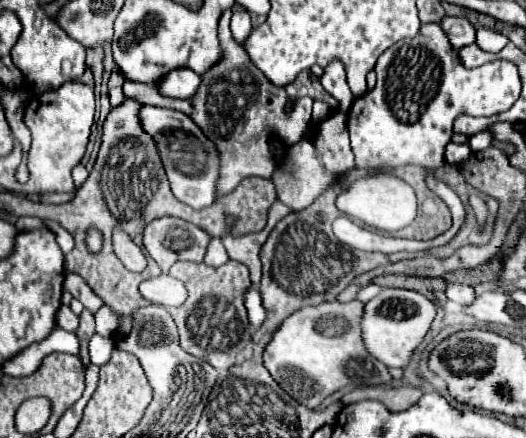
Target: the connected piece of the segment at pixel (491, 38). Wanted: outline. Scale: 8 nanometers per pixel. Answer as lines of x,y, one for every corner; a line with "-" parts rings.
478,28
476,30
476,44
484,50
484,52
500,52
506,46
508,38
500,32
488,30
488,28

